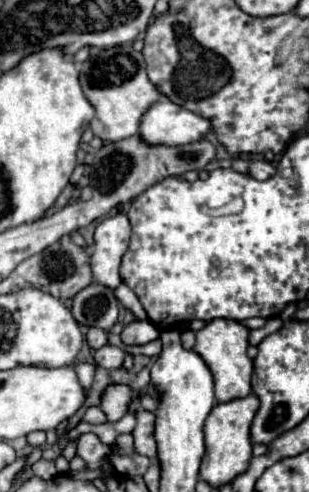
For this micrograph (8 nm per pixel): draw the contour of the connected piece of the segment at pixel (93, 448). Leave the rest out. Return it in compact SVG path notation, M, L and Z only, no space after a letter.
M84 433L78 437L78 455L88 463L90 469L104 469L110 471L112 469L108 465L104 465L104 457L112 451L110 445L104 445L94 433Z

